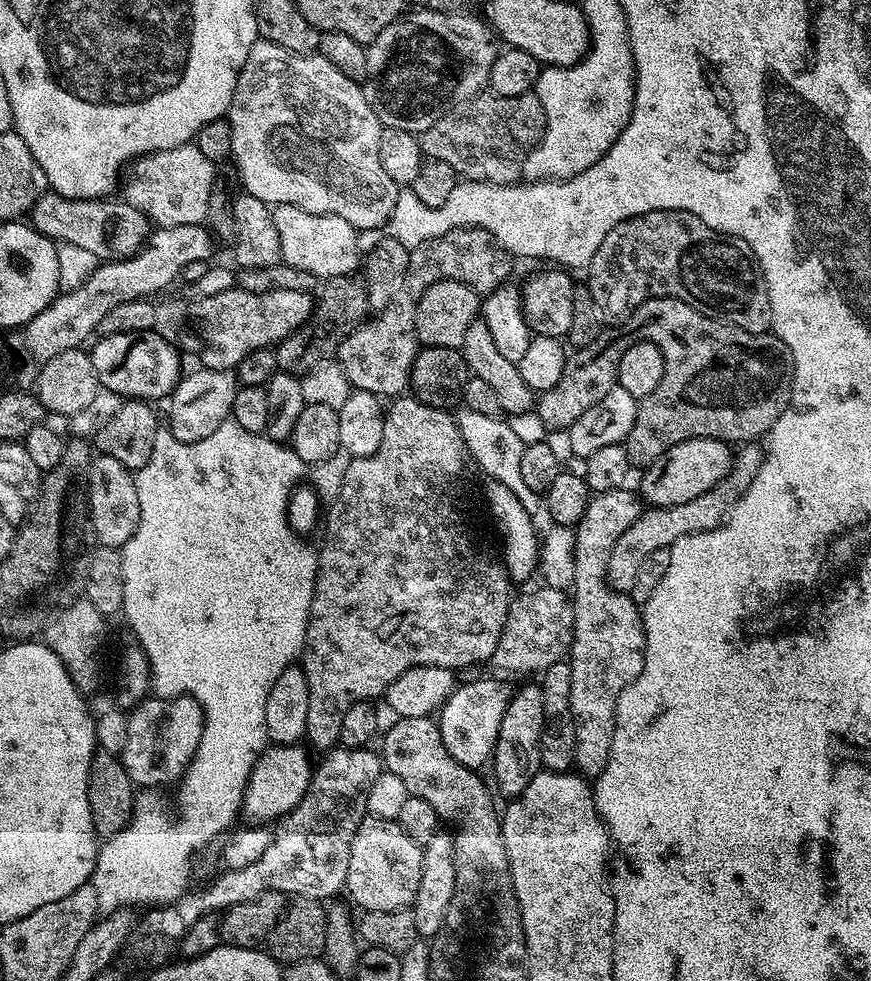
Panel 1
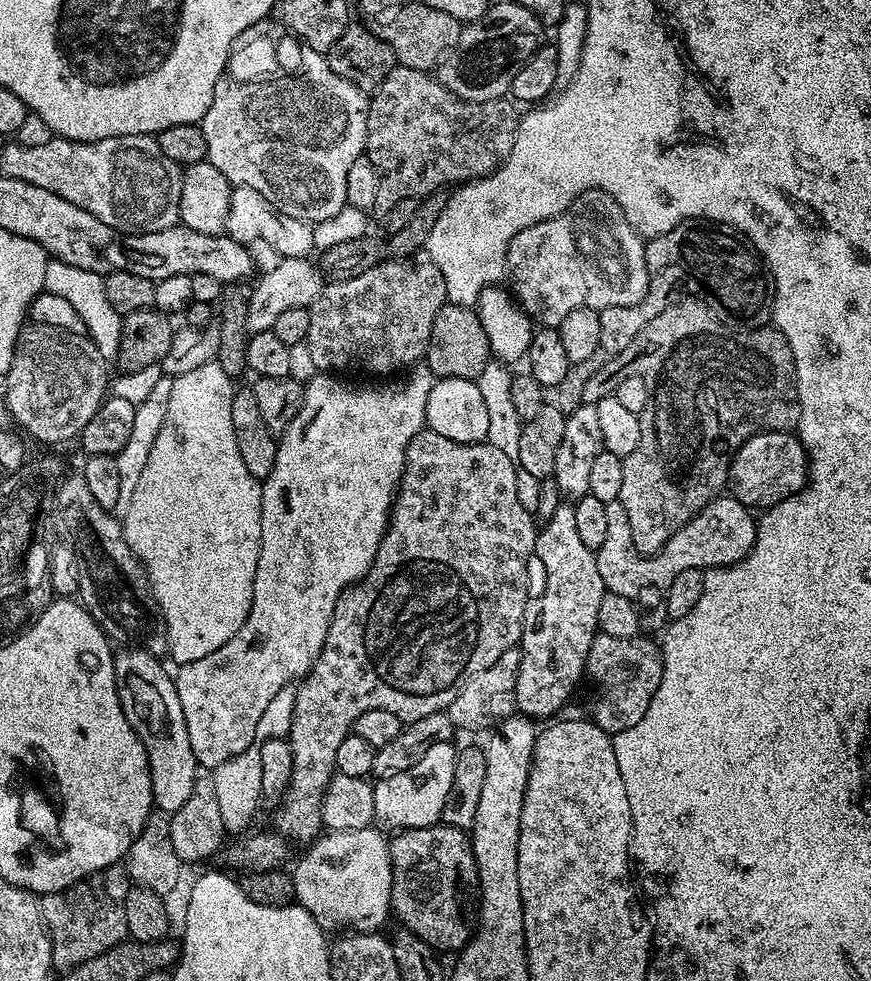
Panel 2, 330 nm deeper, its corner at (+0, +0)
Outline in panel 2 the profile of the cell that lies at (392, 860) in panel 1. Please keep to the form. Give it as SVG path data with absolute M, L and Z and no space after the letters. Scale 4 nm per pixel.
M446 823L432 824L429 828L405 828L395 833L396 837L391 837L388 845L389 860L392 863L393 872L393 886L392 886L392 902L391 911L394 916L401 920L403 927L407 931L413 932L418 938L422 938L422 942L426 942L434 949L437 953L445 954L444 952L452 952L451 954L459 953L460 949L464 947L472 938L473 929L467 928L464 925L464 911L468 908L468 903L473 903L474 893L477 891L480 879L478 878L478 870L476 869L476 863L474 862L474 854L472 853L472 841L469 833L462 828L451 828Z

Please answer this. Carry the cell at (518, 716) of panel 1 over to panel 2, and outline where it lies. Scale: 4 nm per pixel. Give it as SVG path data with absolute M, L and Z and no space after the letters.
M562 502L550 522L537 531L535 559L544 567L544 589L540 596L533 595L524 611L524 629L520 635L520 669L514 699L519 715L529 718L536 716L555 717L560 707L572 696L580 676L585 675L588 666L590 646L598 634L598 606L602 606L605 586L602 574L598 574L596 553L586 550L576 528L572 504Z

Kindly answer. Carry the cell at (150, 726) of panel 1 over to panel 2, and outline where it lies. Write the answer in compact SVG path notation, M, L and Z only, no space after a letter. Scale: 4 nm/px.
M424 366L409 371L405 376L408 376L405 380L396 380L393 384L380 384L384 382L351 384L348 381L351 379L341 378L336 374L317 374L307 381L302 406L296 417L284 429L276 445L274 470L270 470L270 474L262 482L262 534L260 535L258 570L254 574L254 598L250 614L246 618L246 622L242 622L242 626L234 634L234 638L230 638L230 642L226 642L218 650L206 654L206 658L198 658L189 664L179 665L174 672L178 699L185 715L191 749L194 750L194 758L197 759L199 767L214 770L222 762L242 754L257 743L256 731L265 723L262 714L265 713L266 706L273 701L274 694L277 694L278 690L291 685L293 681L299 682L307 676L326 642L328 627L332 621L336 603L340 601L340 595L347 592L357 580L362 579L370 570L370 566L378 554L378 546L382 542L384 532L388 529L388 517L392 510L392 501L396 498L396 489L400 487L400 475L404 472L404 459L408 444L426 428L424 423L426 398L432 389L434 377Z

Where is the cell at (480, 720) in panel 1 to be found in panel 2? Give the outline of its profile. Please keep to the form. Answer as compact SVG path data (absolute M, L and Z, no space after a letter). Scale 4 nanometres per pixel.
M438 742L430 746L421 756L415 757L409 768L394 774L385 780L376 780L374 784L374 821L381 829L403 830L405 828L429 828L432 824L441 823L442 806L450 794L450 782L454 782L454 762L457 745L452 742Z

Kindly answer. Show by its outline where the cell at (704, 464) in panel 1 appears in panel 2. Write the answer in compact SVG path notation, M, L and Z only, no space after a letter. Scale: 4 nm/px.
M759 432L757 436L751 436L741 448L737 450L728 466L728 484L731 495L738 502L742 502L750 510L767 510L778 502L789 500L797 496L808 483L808 455L804 453L804 443L799 435L792 432Z

